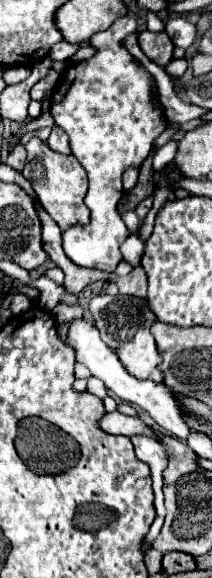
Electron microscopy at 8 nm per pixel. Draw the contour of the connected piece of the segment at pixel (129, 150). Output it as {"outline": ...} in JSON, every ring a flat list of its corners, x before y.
{"outline":[[120,17,106,31,94,33,90,39,90,45,96,49,94,57,74,63,62,73,50,107,56,125,64,129,70,139,72,155,82,163,90,181,86,193,86,205,92,213,90,223,68,227,62,233,64,251,76,265,108,273,120,263,120,243,124,243,130,233,118,213,118,201,122,199,122,173,144,163,152,143,168,125,164,109,152,95,154,77,122,43,128,35,136,33,136,21,132,17]]}

